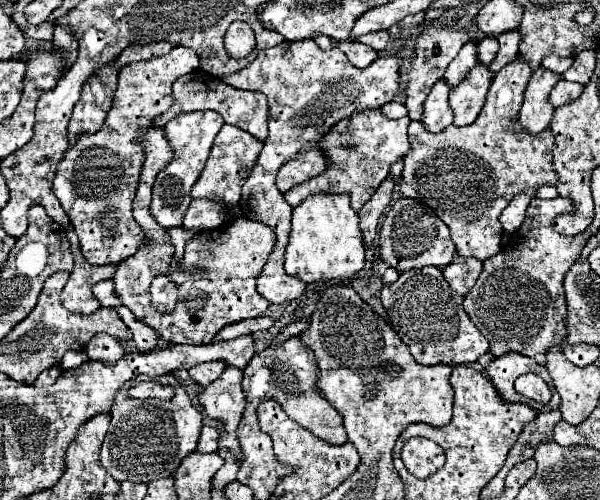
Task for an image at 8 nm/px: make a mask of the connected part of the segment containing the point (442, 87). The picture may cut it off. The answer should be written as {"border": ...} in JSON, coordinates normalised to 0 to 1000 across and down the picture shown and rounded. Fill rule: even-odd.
{"border":[[[733,160],[713,188],[707,204],[707,232],[700,240],[713,264],[737,264],[753,248],[753,220],[747,216],[747,184],[750,184],[747,168]]]}

